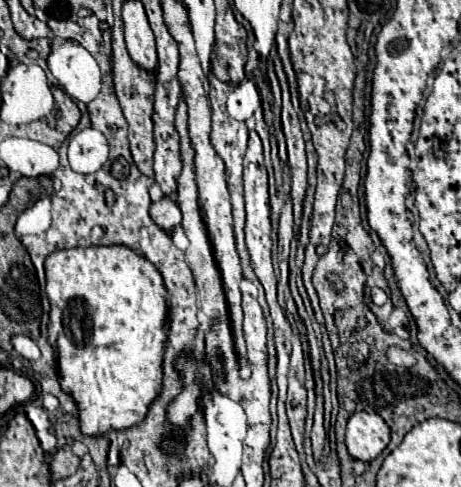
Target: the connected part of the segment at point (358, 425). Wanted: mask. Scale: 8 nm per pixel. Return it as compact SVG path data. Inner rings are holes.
M353 413L347 423L345 445L353 459L371 463L389 445L389 427L377 413Z

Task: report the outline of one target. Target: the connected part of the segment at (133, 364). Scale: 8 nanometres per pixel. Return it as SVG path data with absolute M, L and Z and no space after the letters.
M111 245L111 247L77 247L77 249L65 249L55 251L45 261L45 273L47 273L47 297L51 303L49 311L49 345L57 349L57 363L59 363L59 383L65 393L71 393L75 397L75 403L79 405L79 429L87 437L101 437L107 435L111 429L129 429L131 425L137 425L147 417L147 409L155 397L159 397L159 389L163 389L163 353L169 333L169 321L167 321L167 299L169 293L165 289L161 273L141 255L137 255L133 249L123 245Z

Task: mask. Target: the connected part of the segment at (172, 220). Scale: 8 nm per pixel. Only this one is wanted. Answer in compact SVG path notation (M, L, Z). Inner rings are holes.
M163 197L159 203L153 203L149 213L155 225L159 225L165 233L173 233L173 229L181 225L181 211L177 203L173 203L169 197Z

